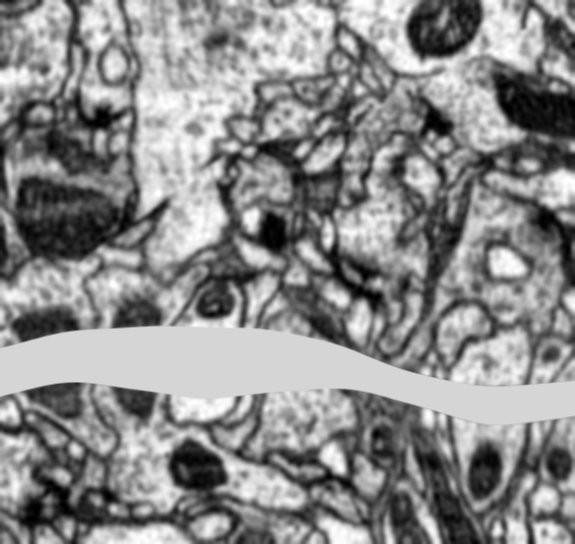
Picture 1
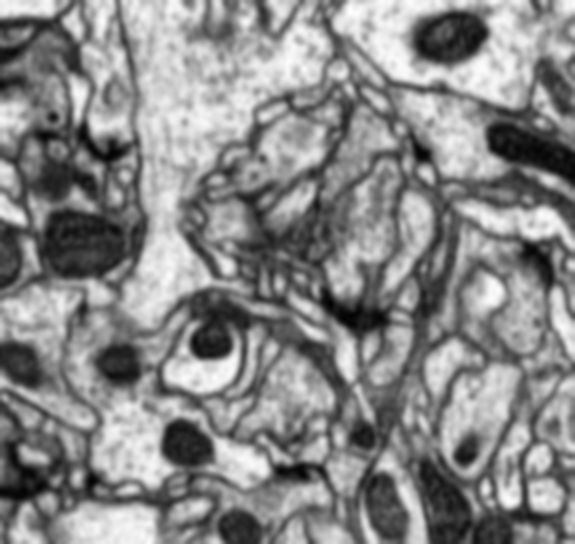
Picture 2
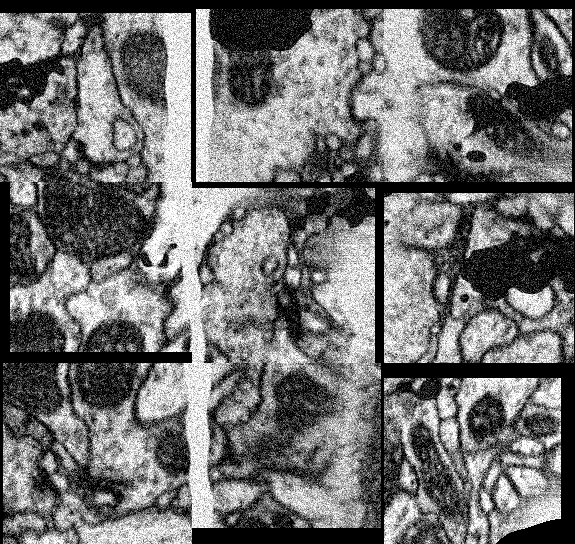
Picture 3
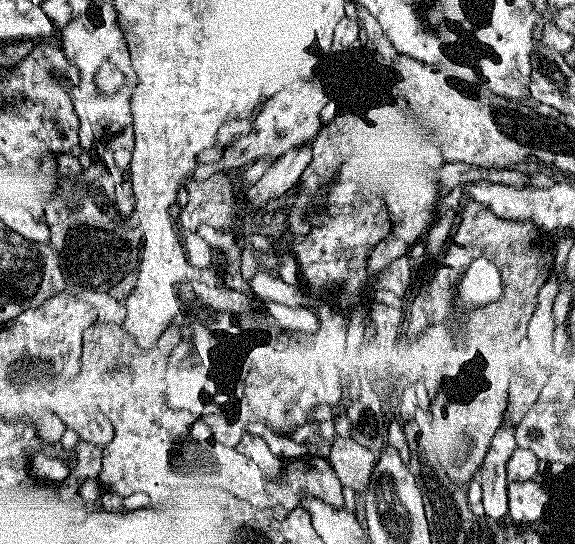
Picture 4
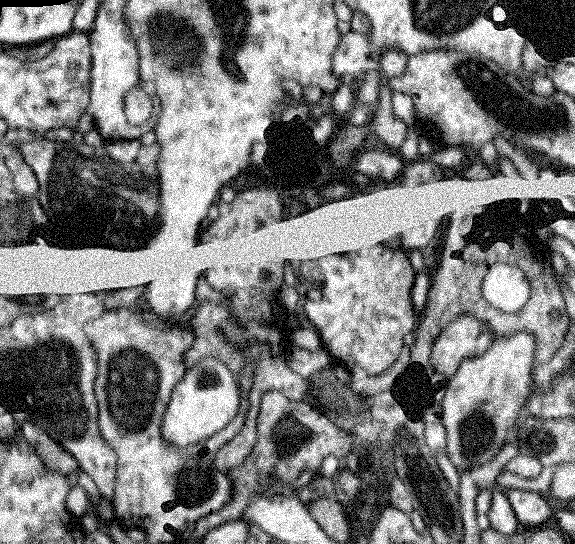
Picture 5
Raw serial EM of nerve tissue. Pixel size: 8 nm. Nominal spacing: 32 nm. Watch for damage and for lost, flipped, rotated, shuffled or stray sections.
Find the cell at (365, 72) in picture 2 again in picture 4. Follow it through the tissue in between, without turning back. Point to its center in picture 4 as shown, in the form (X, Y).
(377, 37)

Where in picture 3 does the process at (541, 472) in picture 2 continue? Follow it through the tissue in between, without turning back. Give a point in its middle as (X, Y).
(529, 447)

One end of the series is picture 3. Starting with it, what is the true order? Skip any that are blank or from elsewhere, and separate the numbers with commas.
3, 5, 1, 4, 2

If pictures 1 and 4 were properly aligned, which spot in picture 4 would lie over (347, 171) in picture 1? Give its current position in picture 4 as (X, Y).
(311, 188)

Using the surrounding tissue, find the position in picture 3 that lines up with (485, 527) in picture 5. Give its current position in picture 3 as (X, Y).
(489, 507)

